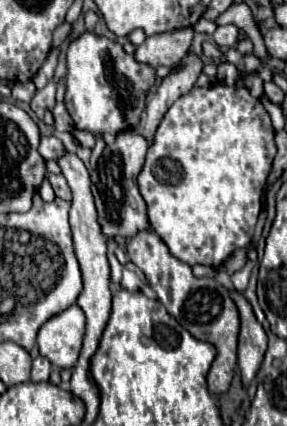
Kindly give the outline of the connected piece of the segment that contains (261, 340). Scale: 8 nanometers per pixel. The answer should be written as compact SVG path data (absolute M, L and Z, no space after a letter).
M229 290L233 302L237 304L239 316L241 316L241 332L239 332L239 370L241 370L241 378L243 384L247 386L259 366L261 366L261 358L267 350L267 334L263 330L263 326L257 322L251 304L247 302L247 298L237 292L237 290Z

